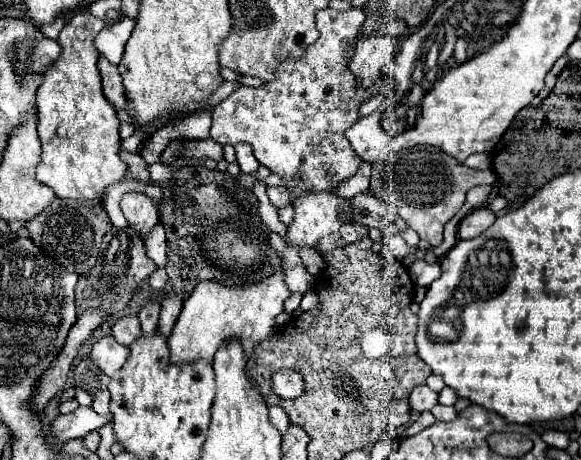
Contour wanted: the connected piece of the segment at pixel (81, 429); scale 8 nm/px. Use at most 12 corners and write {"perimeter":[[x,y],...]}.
{"perimeter":[[93,407],[59,415],[51,431],[69,441],[101,429],[111,415],[101,417]]}

